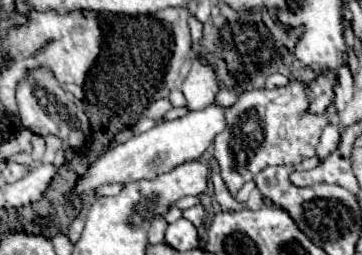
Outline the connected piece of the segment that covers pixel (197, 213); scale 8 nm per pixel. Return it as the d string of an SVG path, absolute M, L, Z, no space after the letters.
M201 204L191 206L191 208L183 210L183 218L191 220L197 228L201 228L201 226L203 226L203 216L205 216L205 210L203 210L203 206L201 206Z

